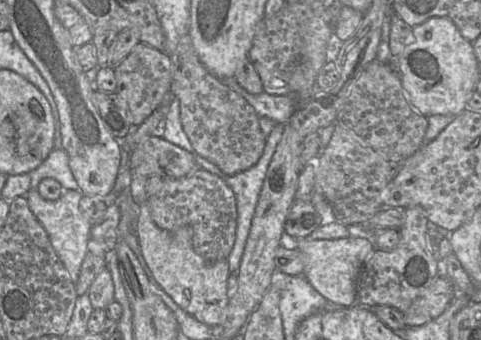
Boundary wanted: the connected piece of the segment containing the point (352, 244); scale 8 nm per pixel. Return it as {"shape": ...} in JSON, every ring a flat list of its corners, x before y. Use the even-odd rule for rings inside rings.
{"shape":[[345,237,339,239,322,239,322,240,305,240,304,238,296,238,299,242,297,246,297,250,302,256,302,261,304,263,304,270,302,275,309,281,309,283,316,289,324,298,326,298,329,302,339,304,341,306,349,307,357,302,357,280,358,276,362,270,362,267,369,256,377,249,371,241,362,237]]}

